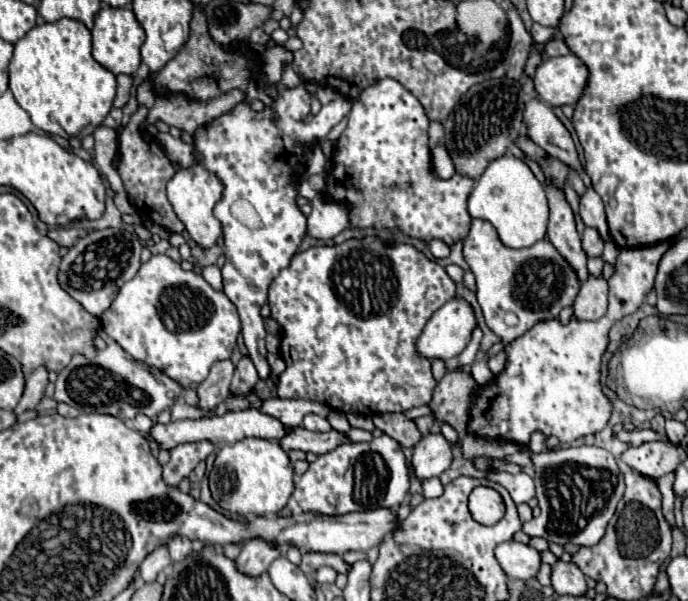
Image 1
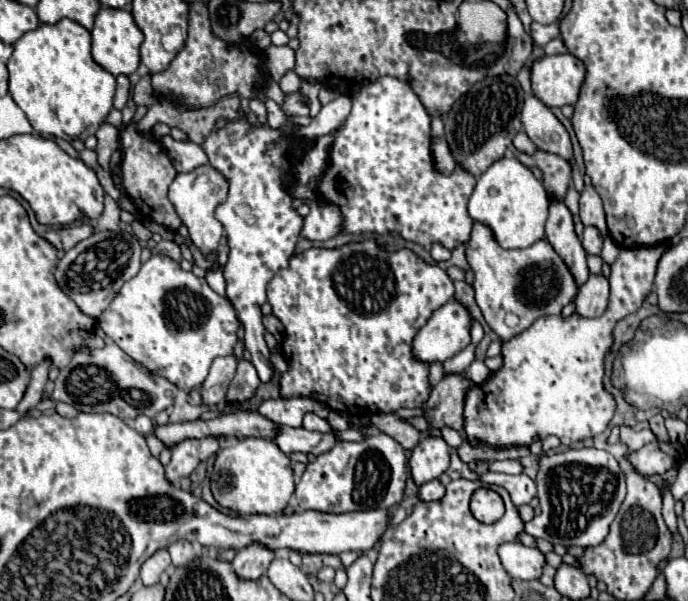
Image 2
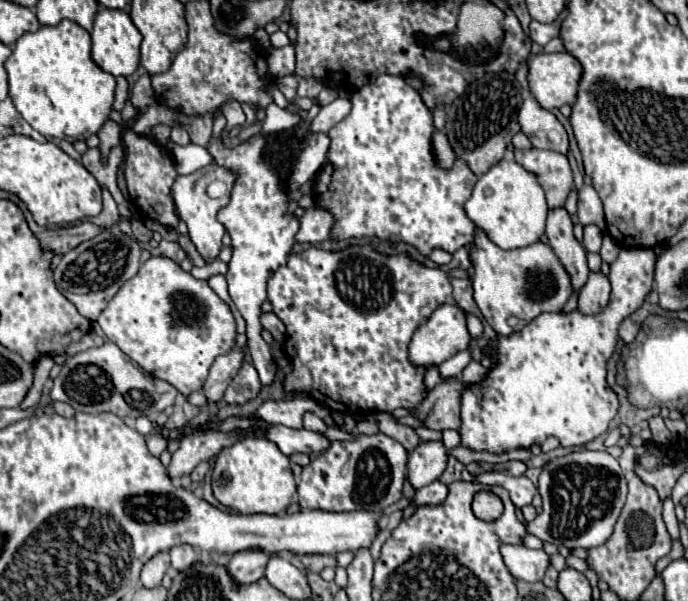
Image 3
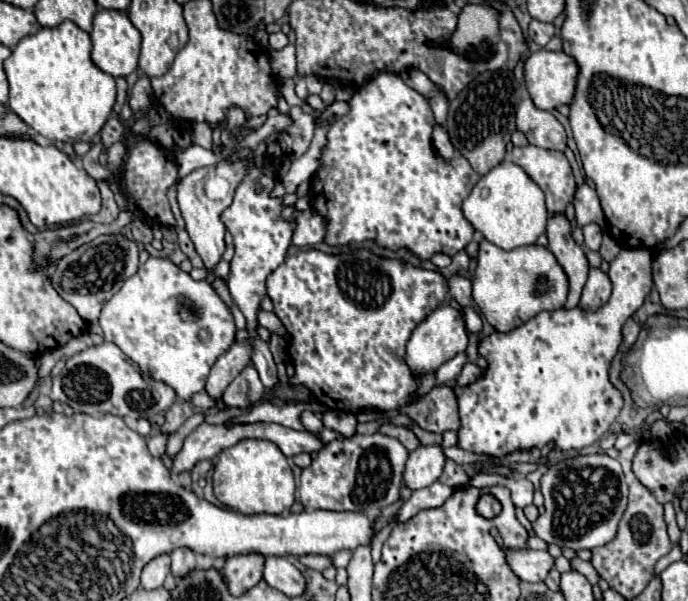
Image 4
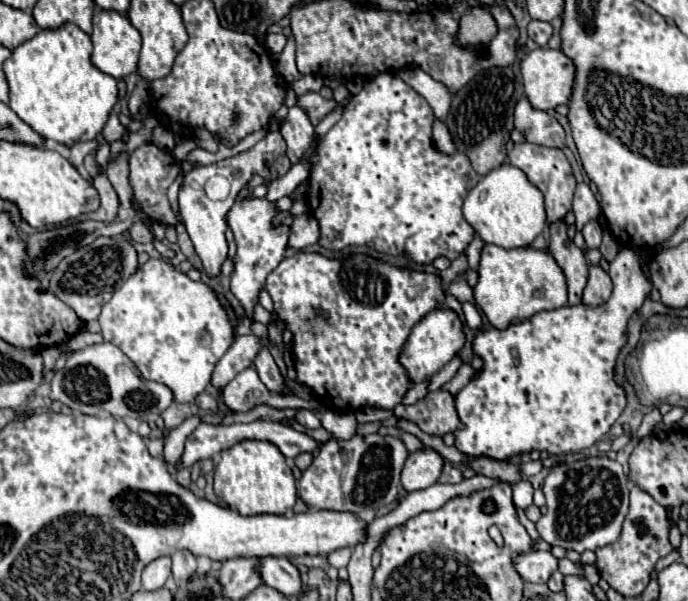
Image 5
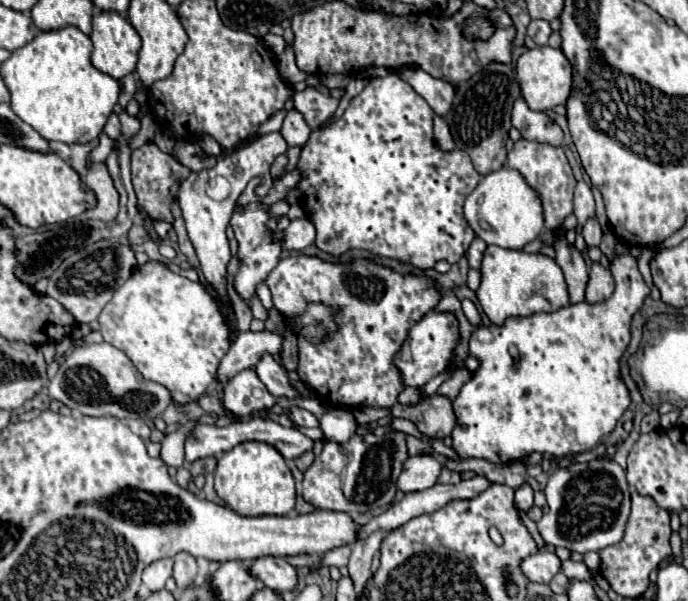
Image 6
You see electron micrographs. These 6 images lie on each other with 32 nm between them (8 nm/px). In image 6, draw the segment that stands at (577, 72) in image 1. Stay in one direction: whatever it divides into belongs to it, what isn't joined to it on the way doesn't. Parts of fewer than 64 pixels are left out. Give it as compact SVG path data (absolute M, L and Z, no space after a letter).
M538 46L520 56L516 64L516 76L522 88L522 96L532 110L550 110L558 104L566 104L572 90L572 64L562 54L550 46Z

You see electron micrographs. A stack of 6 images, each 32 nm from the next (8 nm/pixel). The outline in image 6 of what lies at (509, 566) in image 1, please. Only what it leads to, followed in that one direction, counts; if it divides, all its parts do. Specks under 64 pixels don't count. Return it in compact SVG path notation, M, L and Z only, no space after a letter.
M538 550L536 554L524 558L520 562L522 574L528 578L528 582L544 582L548 584L556 572L560 572L560 558L554 552Z

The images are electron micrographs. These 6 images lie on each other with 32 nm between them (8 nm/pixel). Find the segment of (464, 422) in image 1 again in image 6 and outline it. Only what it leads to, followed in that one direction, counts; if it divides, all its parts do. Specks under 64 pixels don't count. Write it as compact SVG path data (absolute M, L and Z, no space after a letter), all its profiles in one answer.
M440 394L426 396L422 402L414 406L396 404L390 408L390 412L392 417L412 420L418 426L418 430L430 438L436 438L438 432L440 432L440 438L444 438L456 426L452 400Z

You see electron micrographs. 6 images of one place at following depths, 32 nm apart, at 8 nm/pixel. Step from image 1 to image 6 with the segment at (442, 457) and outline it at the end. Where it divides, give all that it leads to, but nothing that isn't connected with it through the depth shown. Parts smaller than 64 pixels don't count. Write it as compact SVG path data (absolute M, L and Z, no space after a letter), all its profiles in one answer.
M416 454L404 462L398 488L402 492L418 492L436 484L442 470L442 462L436 454Z

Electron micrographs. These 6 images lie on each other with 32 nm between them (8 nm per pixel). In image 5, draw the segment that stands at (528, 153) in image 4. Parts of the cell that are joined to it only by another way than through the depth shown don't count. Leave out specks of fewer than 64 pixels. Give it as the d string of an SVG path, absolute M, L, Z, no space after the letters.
M526 142L526 144L516 144L512 148L512 152L508 154L508 158L510 158L512 166L518 166L528 176L528 180L544 192L544 206L546 206L548 222L564 218L566 212L572 208L572 196L574 196L574 188L576 188L572 168L566 160L564 152L556 150L556 148L542 148L542 146Z

